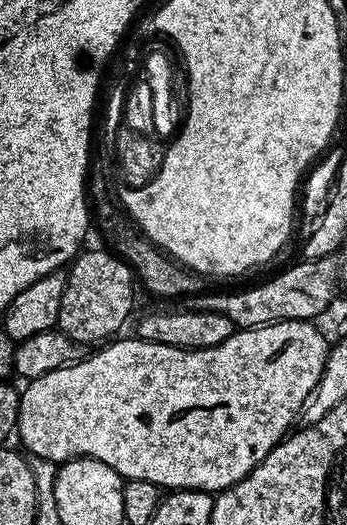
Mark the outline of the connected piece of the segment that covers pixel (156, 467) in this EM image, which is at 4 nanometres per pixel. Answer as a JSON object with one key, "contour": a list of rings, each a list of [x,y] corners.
{"contour":[[[278,320],[275,324],[262,324],[260,328],[240,328],[225,342],[208,348],[178,348],[165,346],[157,342],[149,342],[132,338],[119,340],[115,338],[106,346],[100,347],[100,352],[84,355],[76,364],[68,364],[61,370],[53,370],[41,378],[30,381],[22,389],[19,397],[19,422],[17,425],[17,440],[28,448],[31,456],[66,462],[72,458],[90,458],[105,462],[124,480],[144,480],[158,484],[160,489],[167,488],[196,488],[199,492],[218,494],[224,488],[231,488],[239,480],[243,480],[260,464],[270,452],[279,445],[292,431],[294,420],[300,419],[304,404],[310,400],[315,388],[321,382],[321,374],[327,365],[329,343],[315,329],[316,325],[310,320]]]}

